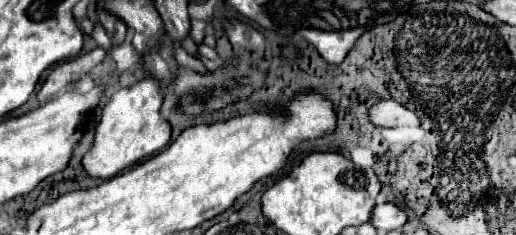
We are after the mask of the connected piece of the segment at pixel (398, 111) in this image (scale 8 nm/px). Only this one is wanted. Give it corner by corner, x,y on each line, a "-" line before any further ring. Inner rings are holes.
379,101
371,105
369,121
379,127
403,127
403,125
417,127
419,125
419,119
415,119
413,111
409,113
397,101

